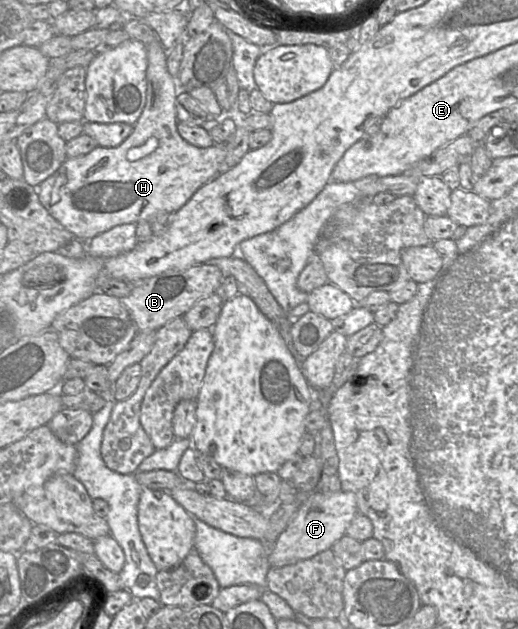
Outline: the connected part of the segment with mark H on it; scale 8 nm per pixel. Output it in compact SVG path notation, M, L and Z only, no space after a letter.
M152 42L146 47L146 103L132 133L117 147L97 146L85 155L67 158L53 175L37 187L40 203L74 235L75 239L83 242L117 225L136 224L141 220L150 223L150 219L160 212L174 213L184 206L200 187L226 172L223 171L223 162L227 153L227 143L233 138L241 116L223 115L220 125L224 132L224 140L220 143L199 148L185 141L177 130L175 101L179 86L167 70L166 50L160 42Z

